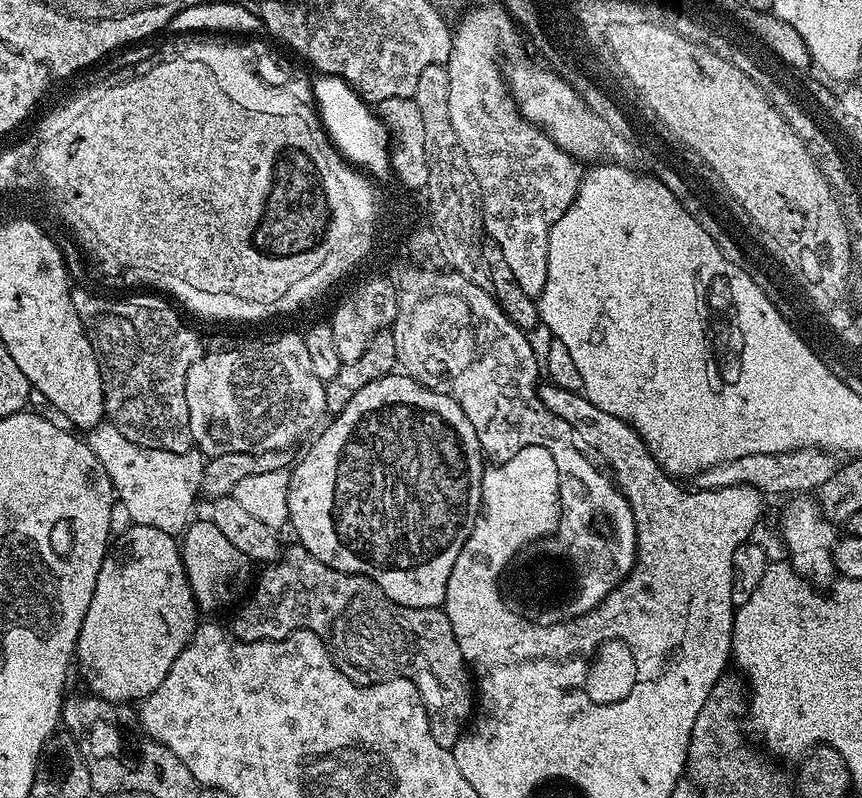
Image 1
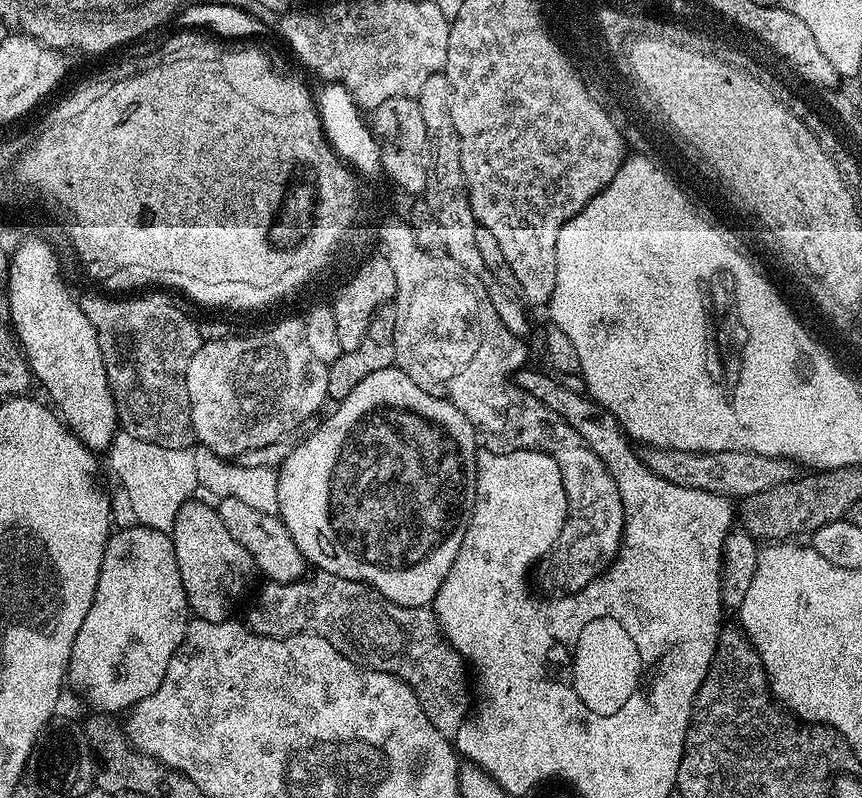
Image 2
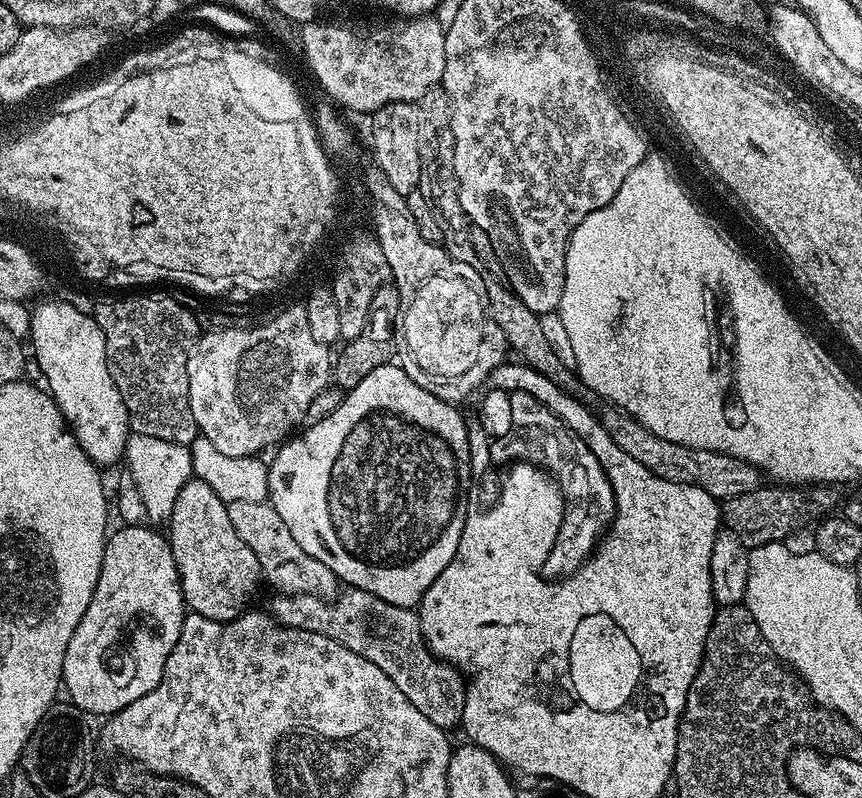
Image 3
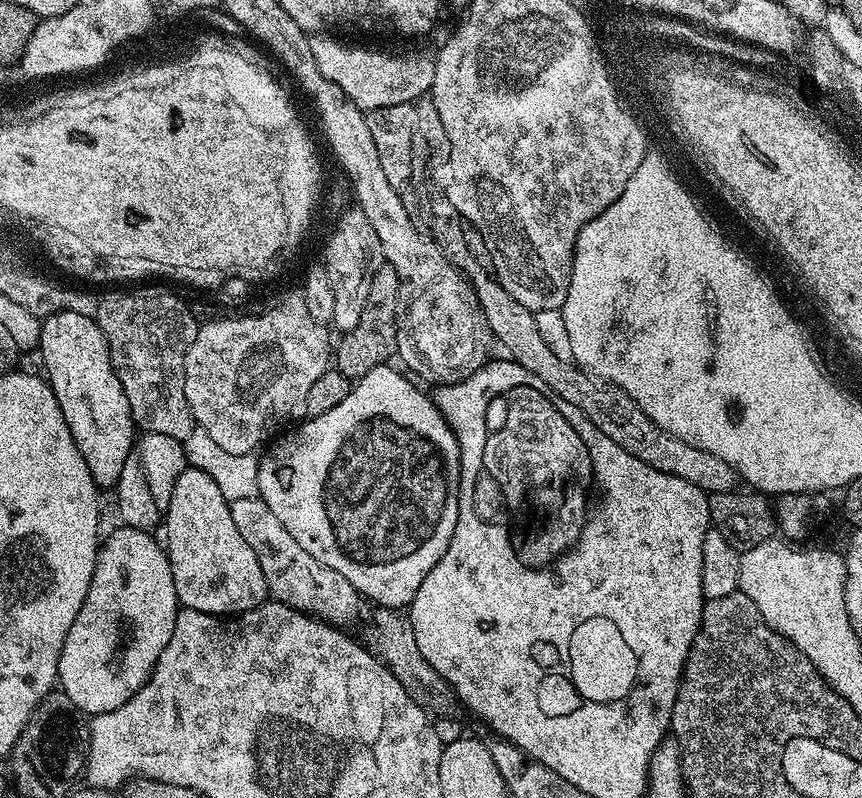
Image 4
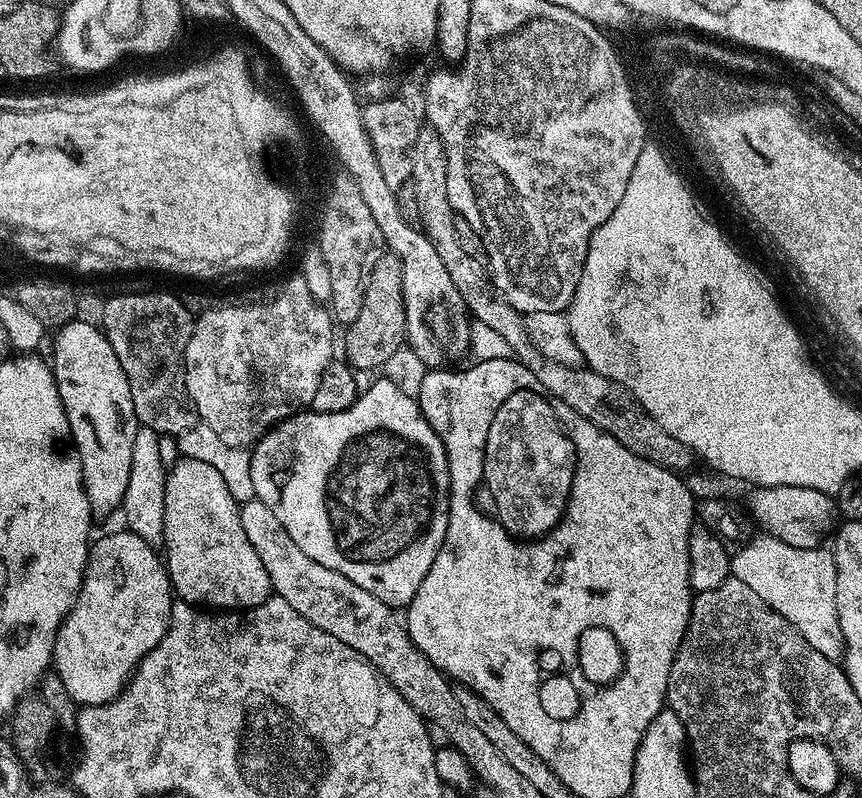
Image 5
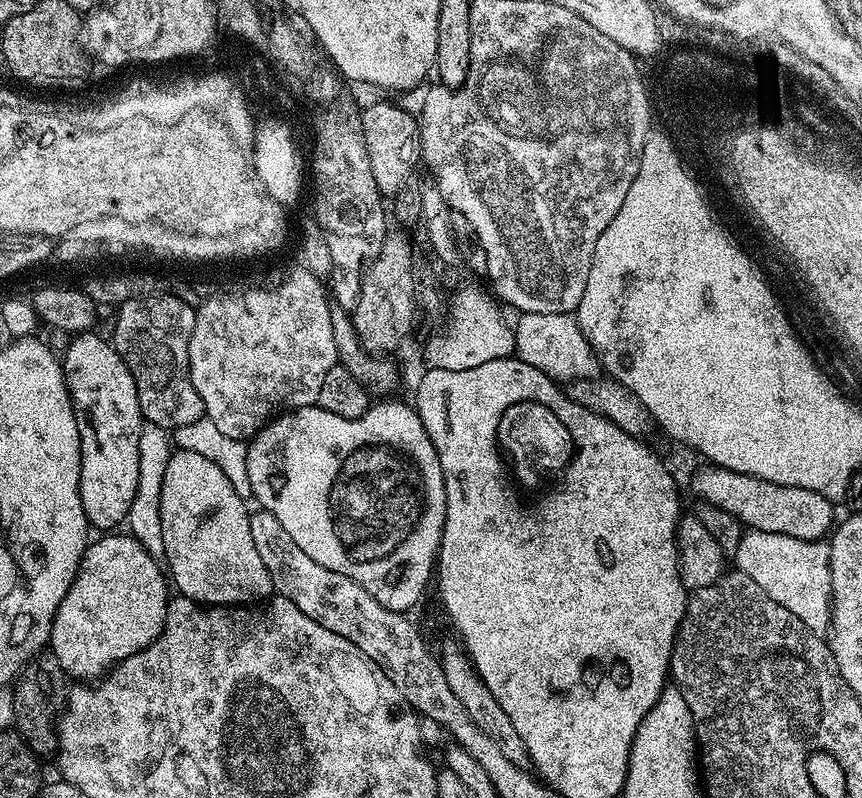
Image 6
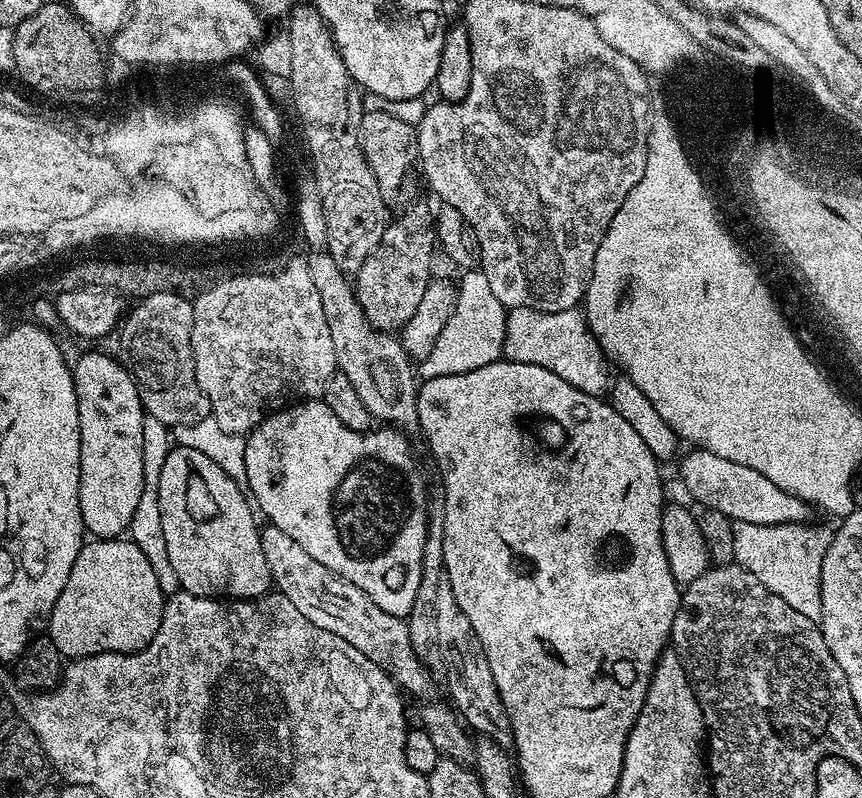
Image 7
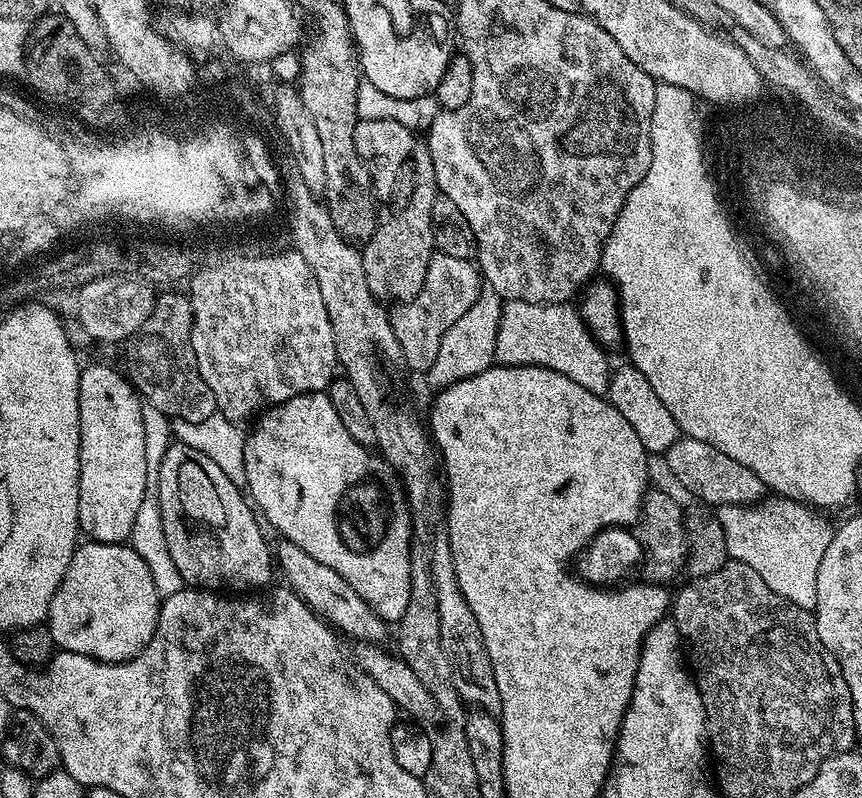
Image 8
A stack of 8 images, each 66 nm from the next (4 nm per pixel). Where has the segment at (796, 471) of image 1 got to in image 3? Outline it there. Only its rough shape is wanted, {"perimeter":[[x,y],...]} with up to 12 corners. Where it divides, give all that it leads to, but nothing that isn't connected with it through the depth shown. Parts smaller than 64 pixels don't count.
{"perimeter":[[615,406],[598,415],[646,470],[721,502],[762,487],[742,458],[666,442]]}

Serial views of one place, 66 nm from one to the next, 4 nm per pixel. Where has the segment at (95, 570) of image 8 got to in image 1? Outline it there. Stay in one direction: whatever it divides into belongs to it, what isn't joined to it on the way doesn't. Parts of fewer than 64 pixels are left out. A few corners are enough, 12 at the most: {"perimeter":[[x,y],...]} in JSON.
{"perimeter":[[177,537],[111,541],[76,643],[87,691],[142,702],[198,627]]}

